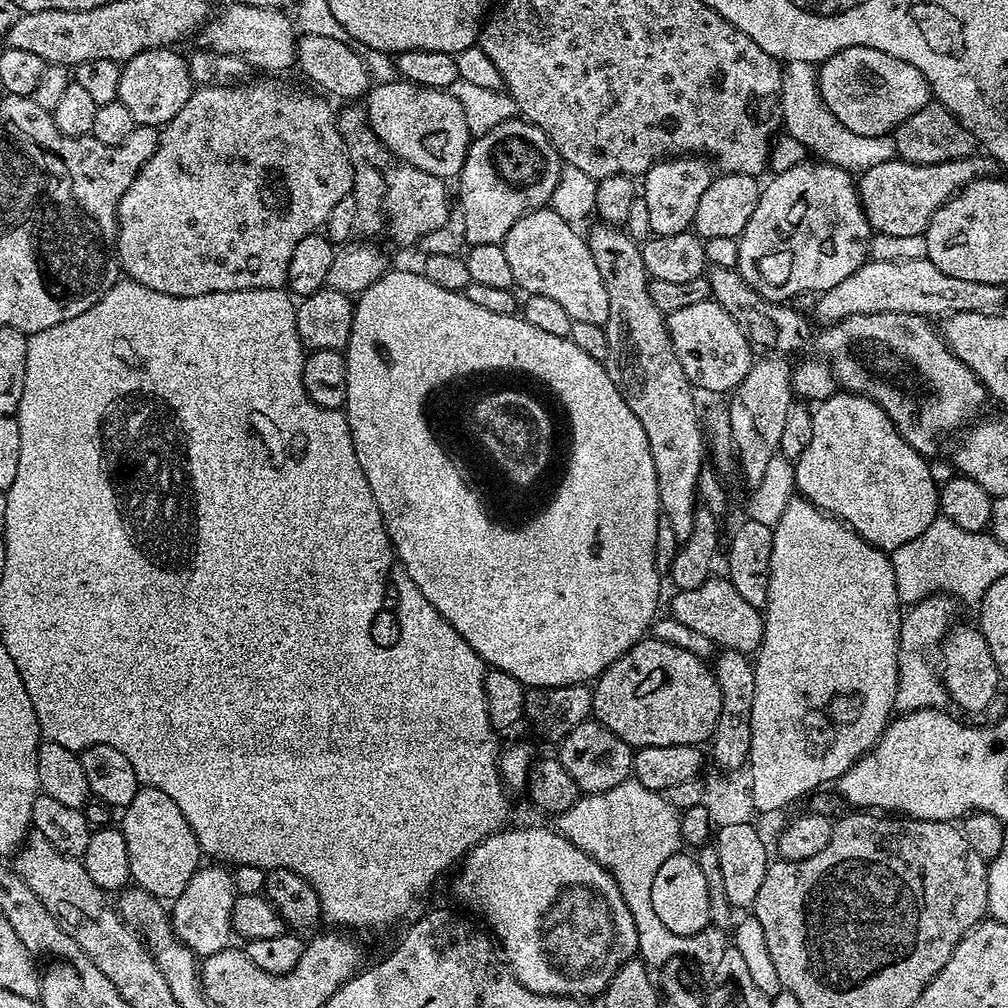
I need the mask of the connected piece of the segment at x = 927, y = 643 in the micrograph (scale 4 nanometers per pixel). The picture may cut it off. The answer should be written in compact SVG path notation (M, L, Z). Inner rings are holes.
M935 594L911 605L900 621L900 649L898 650L898 686L895 711L903 714L923 708L944 708L949 703L943 679L932 669L932 652L937 651L946 629L957 619L953 597ZM949 623L949 624L948 624ZM948 624L948 625L947 625ZM945 627L945 628L944 628Z

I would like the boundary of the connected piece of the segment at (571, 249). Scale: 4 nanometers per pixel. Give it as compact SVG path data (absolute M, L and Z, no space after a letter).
M548 206L534 208L518 218L502 245L514 274L512 283L521 288L521 293L559 302L573 321L604 324L610 314L610 298L606 298L606 286L602 286L602 274L594 266L587 239L576 232L579 231Z

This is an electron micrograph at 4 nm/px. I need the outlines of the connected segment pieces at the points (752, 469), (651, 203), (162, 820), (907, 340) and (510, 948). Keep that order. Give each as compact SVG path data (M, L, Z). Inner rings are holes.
M768 354L765 360L757 359L752 368L742 378L742 382L731 393L726 419L732 434L734 460L740 463L740 472L755 486L763 480L770 466L770 458L780 451L782 426L786 423L786 410L794 403L792 391L793 365L787 364L780 354Z
M696 154L660 160L649 172L645 172L642 177L642 195L650 214L652 235L665 236L689 231L694 214L698 211L698 201L702 199L706 186L710 186L713 175L713 165Z
M143 786L134 794L134 802L130 802L122 810L121 816L124 817L118 820L118 827L126 838L126 850L130 854L131 883L161 902L176 901L190 886L191 879L202 864L202 853L194 838L194 830L190 830L190 822L186 822L186 818L182 818L182 810L174 806L174 798L162 794L162 790Z
M905 312L854 314L838 324L825 327L820 336L820 348L832 365L835 383L843 391L868 396L882 406L885 414L895 422L898 434L902 434L902 438L906 438L906 442L910 442L921 456L932 458L939 450L943 436L959 433L981 415L980 407L986 399L986 391L984 383L973 374L970 366L960 361L948 348L943 335L928 324L931 323L925 317Z
M511 828L490 834L482 842L475 844L468 851L468 855L459 861L460 873L457 874L456 881L452 884L453 894L470 911L477 912L485 920L483 923L486 925L487 931L491 933L495 943L502 949L503 959L516 975L516 981L522 986L526 986L526 990L543 996L573 996L575 1000L593 998L592 996L599 997L606 990L613 974L627 960L631 960L637 955L638 934L632 915L620 894L620 887L616 885L616 879L593 856L588 856L582 850L578 850L555 830L547 832L544 828Z

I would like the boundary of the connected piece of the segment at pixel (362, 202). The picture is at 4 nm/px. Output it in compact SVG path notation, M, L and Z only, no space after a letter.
M348 102L339 109L336 125L346 146L352 167L352 196L358 202L356 232L364 238L385 236L392 244L415 245L430 230L438 230L448 220L448 188L443 179L410 166L398 158L374 134L363 103Z

